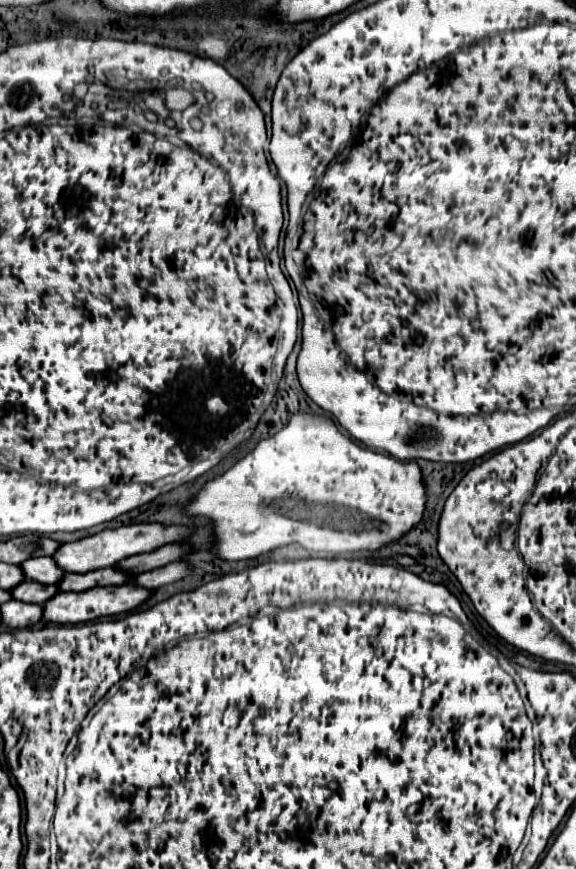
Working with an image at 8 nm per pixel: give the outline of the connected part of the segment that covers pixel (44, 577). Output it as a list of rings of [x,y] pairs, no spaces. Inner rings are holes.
[[[40,557],[40,559],[28,559],[28,563],[20,563],[20,569],[24,571],[24,577],[30,581],[38,583],[58,583],[64,571],[50,559],[50,557]]]

